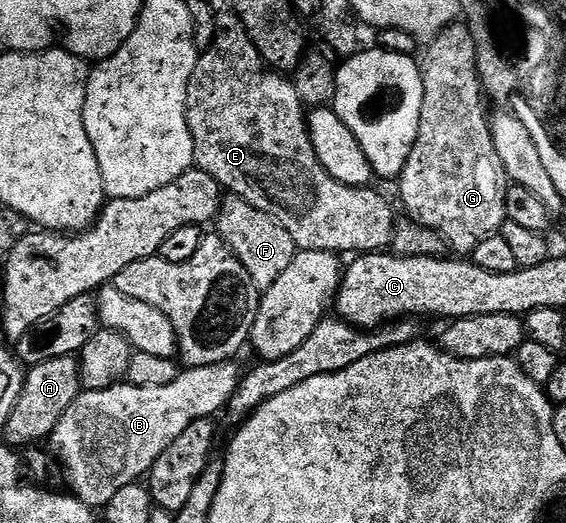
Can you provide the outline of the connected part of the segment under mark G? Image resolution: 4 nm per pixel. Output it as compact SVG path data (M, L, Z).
M455 22L448 28L442 30L427 45L428 53L425 54L424 60L420 64L420 73L422 74L422 118L418 126L418 138L410 150L410 158L406 158L406 166L400 172L398 183L400 183L400 200L404 203L407 219L418 222L438 234L442 234L445 245L452 248L456 254L470 254L486 238L497 235L500 227L504 225L508 215L506 214L506 194L510 187L510 181L506 170L502 166L502 158L498 158L498 150L494 146L492 137L492 126L490 123L490 112L484 109L486 97L480 86L480 75L476 69L476 51L474 50L474 38L472 32L468 29L467 23Z

